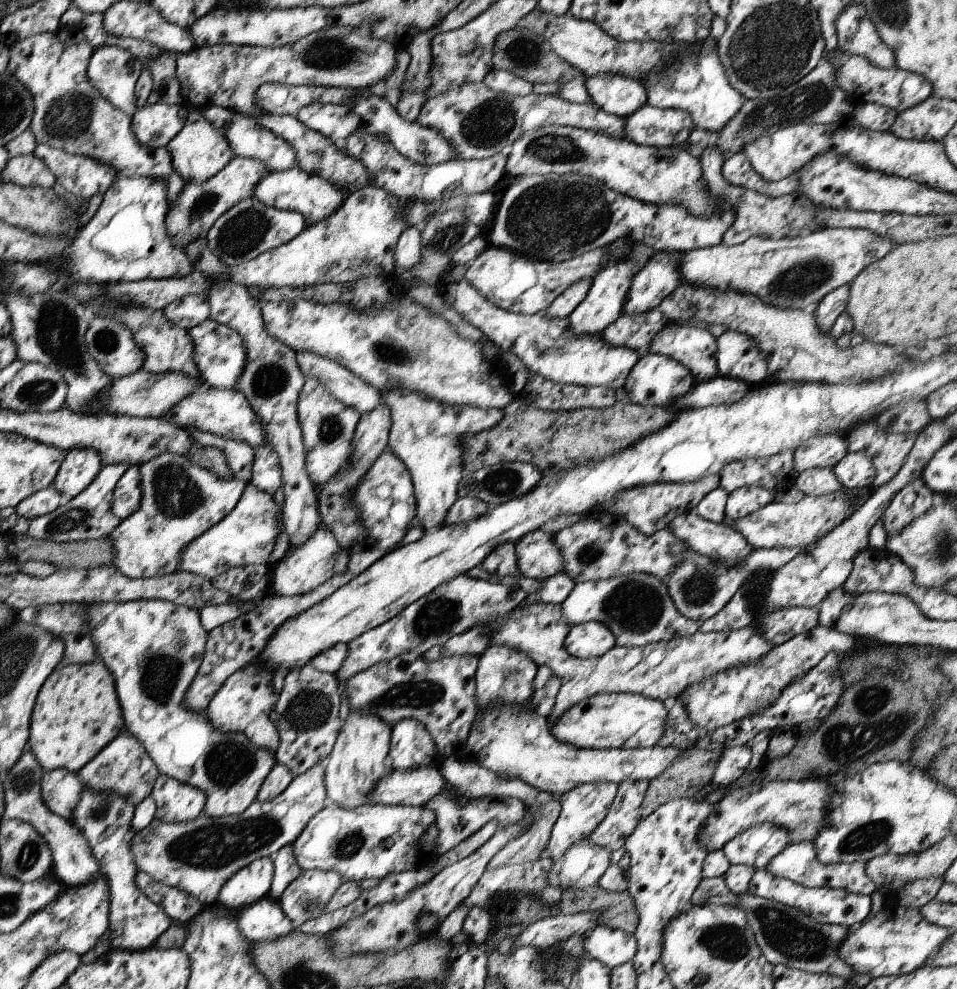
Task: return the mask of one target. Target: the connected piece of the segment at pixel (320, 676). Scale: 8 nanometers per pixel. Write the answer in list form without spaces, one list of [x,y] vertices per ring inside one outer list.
[[[311,664],[286,674],[283,689],[274,710],[280,716],[277,731],[279,747],[275,762],[285,764],[293,776],[298,776],[315,764],[326,762],[343,727],[340,722],[340,682],[337,676],[322,672]]]

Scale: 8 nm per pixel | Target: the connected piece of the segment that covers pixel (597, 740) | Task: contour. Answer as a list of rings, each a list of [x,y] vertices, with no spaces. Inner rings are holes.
[[[600,693],[566,709],[549,729],[556,740],[579,749],[653,747],[663,735],[668,706],[665,701],[636,693]]]

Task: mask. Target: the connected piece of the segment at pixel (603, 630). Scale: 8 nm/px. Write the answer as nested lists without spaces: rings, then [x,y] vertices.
[[[585,619],[574,625],[564,641],[566,650],[579,659],[602,657],[614,645],[614,633],[600,619]]]

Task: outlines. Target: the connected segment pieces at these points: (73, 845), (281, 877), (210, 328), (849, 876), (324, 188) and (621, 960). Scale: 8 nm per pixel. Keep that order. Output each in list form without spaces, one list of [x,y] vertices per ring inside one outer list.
[[[29,749],[25,750],[2,779],[5,796],[4,820],[20,819],[29,822],[46,839],[53,856],[53,876],[65,887],[75,887],[96,877],[104,877],[89,842],[80,834],[80,830],[71,821],[52,813],[43,801],[41,779],[45,774],[46,771],[34,753]]]
[[[287,844],[283,846],[273,857],[274,876],[269,890],[268,897],[278,900],[284,889],[303,872],[297,863],[293,846]]]
[[[208,317],[200,324],[193,326],[187,333],[194,345],[194,362],[197,364],[199,376],[204,380],[205,386],[236,389],[239,376],[246,366],[246,347],[238,332]]]
[[[800,841],[799,843],[790,844],[781,853],[778,853],[765,869],[775,877],[784,877],[807,887],[830,887],[844,889],[851,893],[871,895],[878,890],[878,886],[865,871],[866,863],[867,861],[856,861],[824,864],[818,860],[814,842]]]
[[[296,166],[286,171],[269,172],[262,180],[259,180],[254,197],[267,207],[299,212],[305,218],[307,226],[310,226],[333,215],[337,208],[342,206],[346,194],[331,182],[318,175],[307,173]]]
[[[597,924],[584,933],[582,944],[586,956],[603,962],[611,969],[632,962],[638,948],[634,935],[607,924]]]

